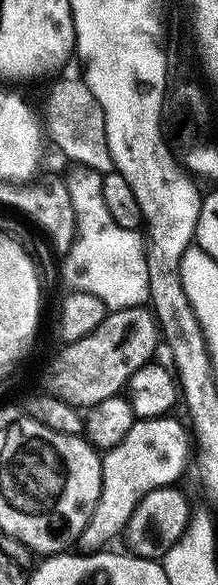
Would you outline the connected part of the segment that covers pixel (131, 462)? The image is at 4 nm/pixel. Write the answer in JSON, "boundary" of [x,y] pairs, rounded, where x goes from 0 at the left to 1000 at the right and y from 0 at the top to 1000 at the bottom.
{"boundary":[[[789,713],[638,716],[596,738],[578,738],[560,759],[523,759],[523,766],[472,771],[459,785],[468,841],[450,848],[450,862],[431,862],[431,875],[394,903],[367,911],[358,933],[372,942],[472,942],[509,920],[541,920],[564,911],[651,848],[748,831],[821,826],[862,790],[872,797],[890,762],[872,754],[867,730]]]}

